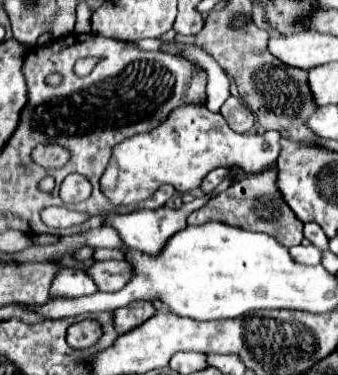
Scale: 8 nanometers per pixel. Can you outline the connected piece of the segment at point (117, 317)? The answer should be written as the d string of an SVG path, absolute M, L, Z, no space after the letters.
M132 302L126 308L114 310L114 324L120 334L126 334L136 326L140 326L142 322L146 322L148 318L152 318L154 314L156 314L156 308L152 302Z

